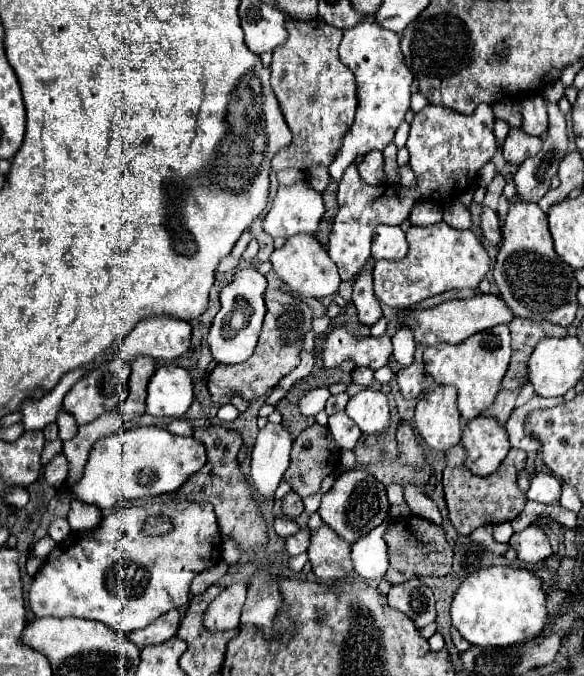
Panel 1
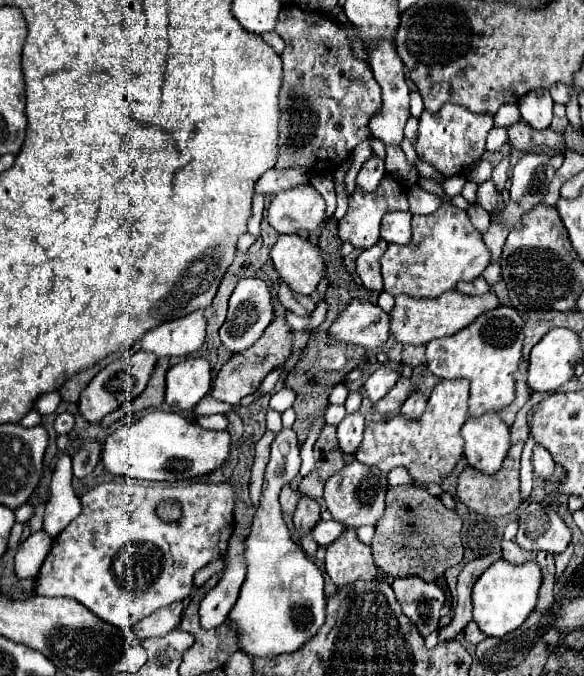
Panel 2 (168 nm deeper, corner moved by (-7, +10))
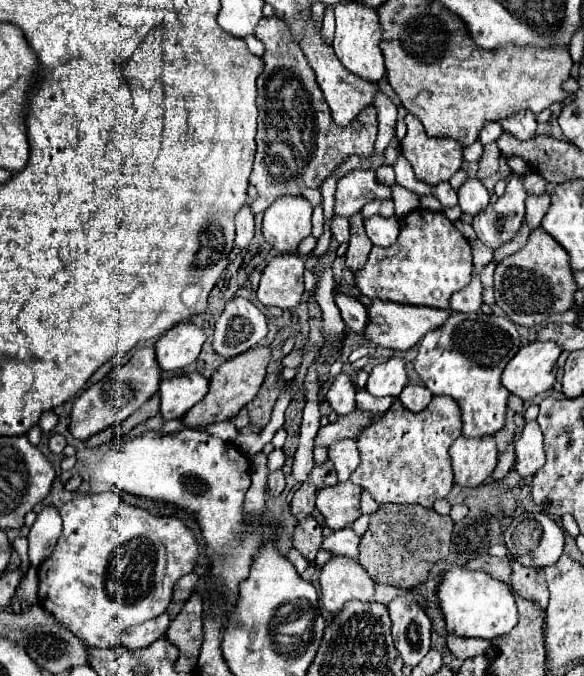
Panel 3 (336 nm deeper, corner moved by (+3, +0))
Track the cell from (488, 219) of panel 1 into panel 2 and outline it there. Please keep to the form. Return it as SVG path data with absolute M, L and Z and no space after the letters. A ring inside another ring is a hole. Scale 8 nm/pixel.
M486 180L482 184L478 184L476 190L476 204L480 204L484 210L492 212L498 208L498 190L492 184L492 180Z

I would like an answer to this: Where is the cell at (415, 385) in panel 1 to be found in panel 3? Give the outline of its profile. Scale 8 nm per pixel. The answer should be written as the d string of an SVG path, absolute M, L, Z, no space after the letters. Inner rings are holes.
M356 408L346 416L338 416L336 422L322 426L316 436L316 444L330 446L334 440L340 440L340 438L356 438L370 424L372 424L372 416L368 412Z

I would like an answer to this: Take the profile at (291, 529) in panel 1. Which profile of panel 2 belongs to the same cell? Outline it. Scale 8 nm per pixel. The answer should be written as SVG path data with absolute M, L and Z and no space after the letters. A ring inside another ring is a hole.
M286 484L280 492L280 506L284 512L294 512L296 510L296 504L300 500L300 494L296 490L290 488L290 484Z

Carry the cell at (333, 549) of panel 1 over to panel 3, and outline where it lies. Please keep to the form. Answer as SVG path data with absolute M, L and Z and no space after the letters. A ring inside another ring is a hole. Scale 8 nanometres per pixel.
M332 556L320 572L324 608L332 614L342 610L348 600L372 600L374 580L362 570L358 560Z

